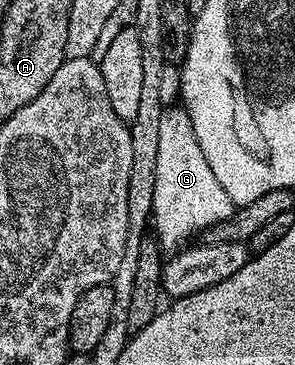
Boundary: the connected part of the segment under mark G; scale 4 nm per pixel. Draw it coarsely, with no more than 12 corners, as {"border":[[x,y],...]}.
{"border":[[183,106],[158,130],[152,223],[172,243],[172,211],[200,211],[201,228],[229,219],[226,189]]}

